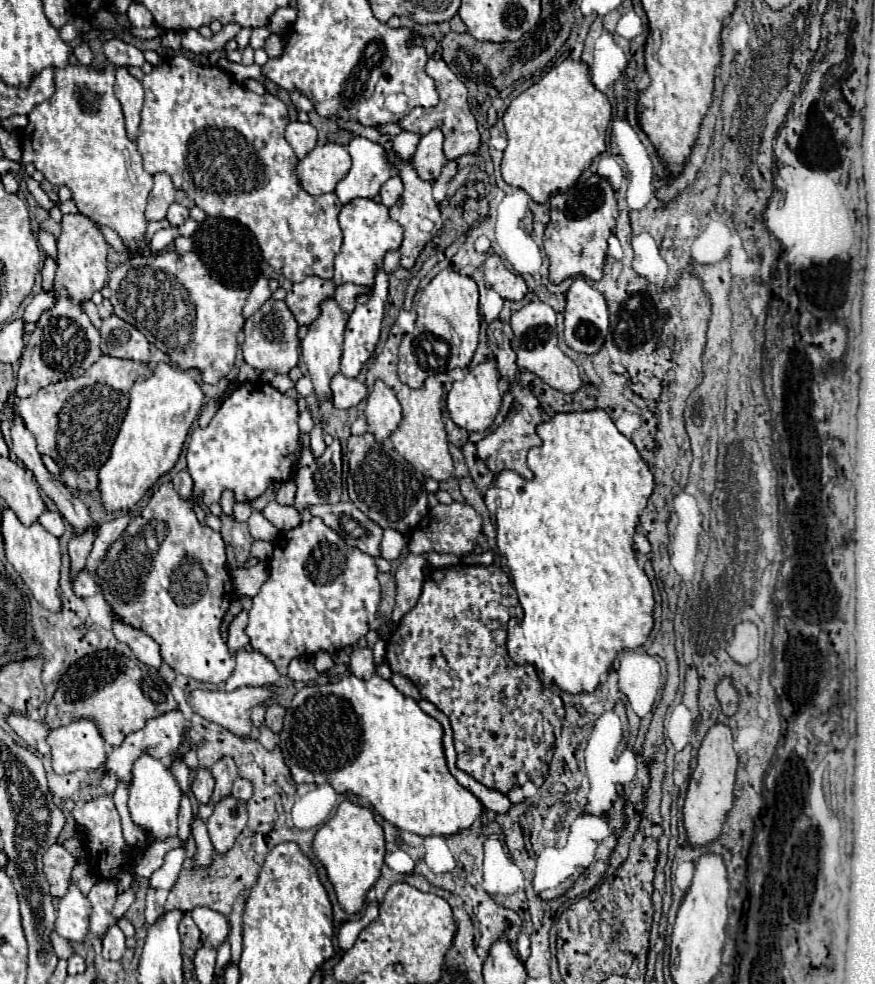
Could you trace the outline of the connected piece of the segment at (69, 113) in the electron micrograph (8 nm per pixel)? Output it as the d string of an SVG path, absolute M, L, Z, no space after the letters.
M68 65L64 69L54 69L56 77L56 91L54 95L40 103L30 115L30 123L22 133L20 147L22 147L21 163L27 165L34 163L38 171L44 173L44 177L52 185L66 185L72 191L72 199L78 207L78 211L86 217L90 217L96 223L108 225L114 229L122 241L130 247L146 247L142 241L142 235L146 231L146 217L144 207L146 199L152 191L152 175L144 171L142 157L136 151L136 143L128 139L124 129L124 115L120 101L114 97L114 65L108 65L102 71L94 71L90 67L80 65Z

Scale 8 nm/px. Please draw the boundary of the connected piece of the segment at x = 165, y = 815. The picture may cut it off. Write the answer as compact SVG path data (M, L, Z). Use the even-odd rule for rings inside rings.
M142 755L132 769L132 785L130 785L130 799L128 809L132 821L154 841L164 841L168 837L174 837L178 831L178 811L180 811L180 797L182 791L176 785L176 779L172 771L158 759L150 755Z

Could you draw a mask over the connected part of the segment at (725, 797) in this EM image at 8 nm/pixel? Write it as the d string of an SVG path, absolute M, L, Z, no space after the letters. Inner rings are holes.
M716 723L706 733L700 749L698 749L698 765L692 771L688 795L684 803L684 825L688 831L688 843L692 847L706 845L720 837L724 819L732 809L732 789L736 781L738 753L732 745L732 729L724 723Z

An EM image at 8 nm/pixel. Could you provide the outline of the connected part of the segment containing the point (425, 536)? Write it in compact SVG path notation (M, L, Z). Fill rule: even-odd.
M450 503L450 505L436 505L430 509L418 527L412 531L412 543L408 545L412 553L452 553L458 557L470 555L476 547L476 539L482 533L482 519L468 503Z

